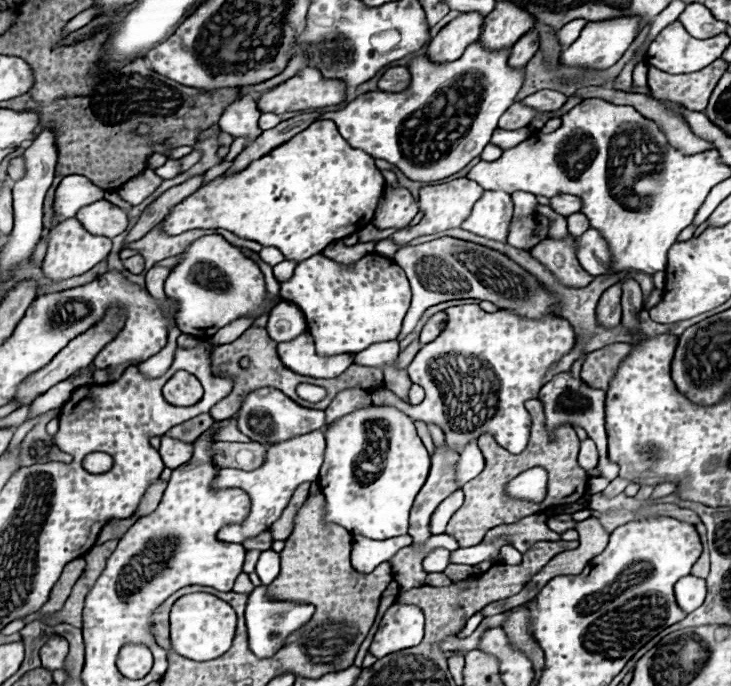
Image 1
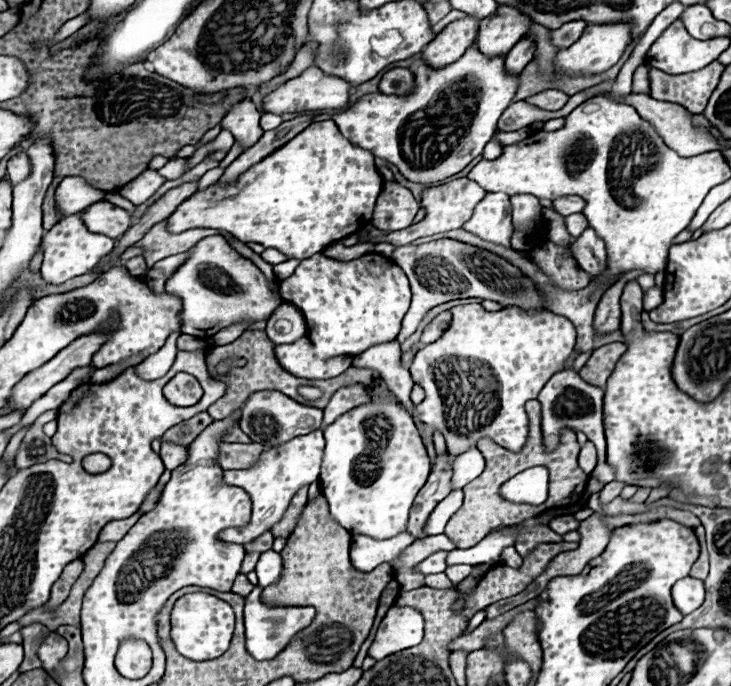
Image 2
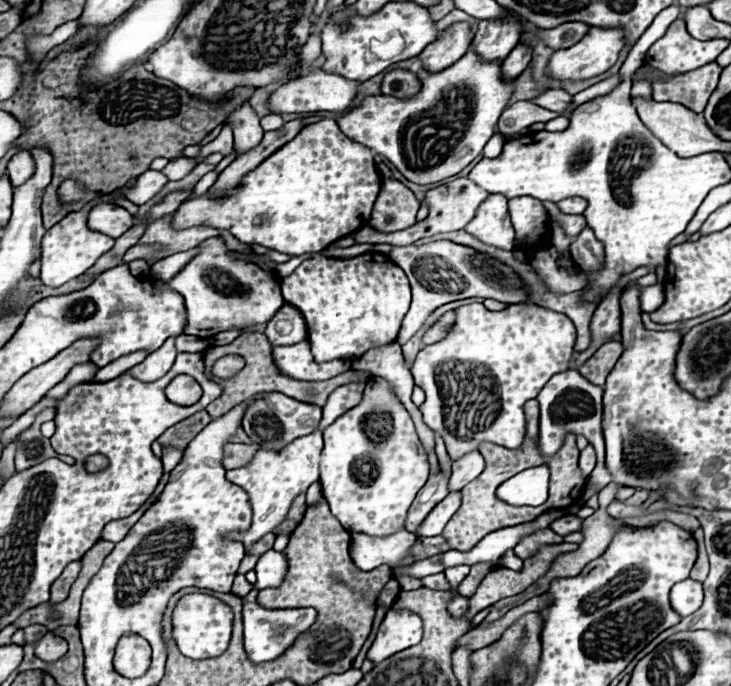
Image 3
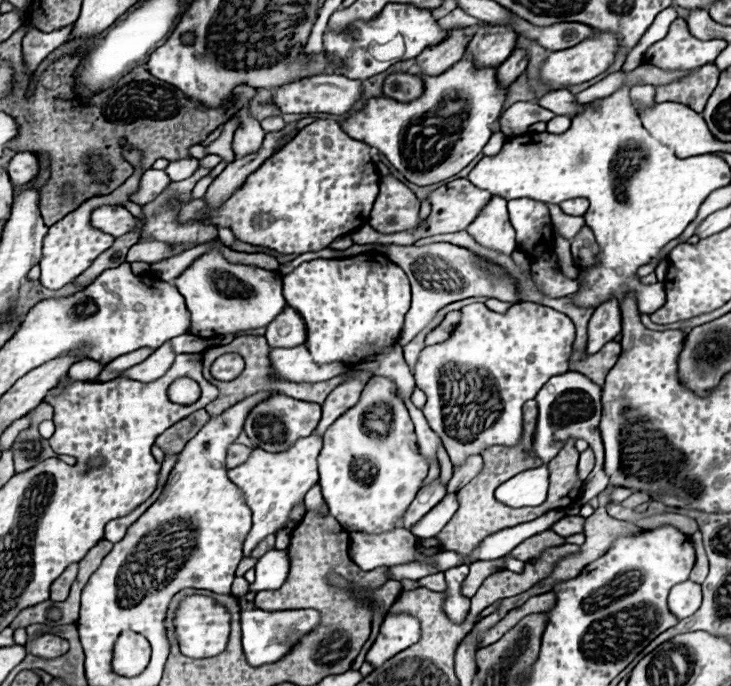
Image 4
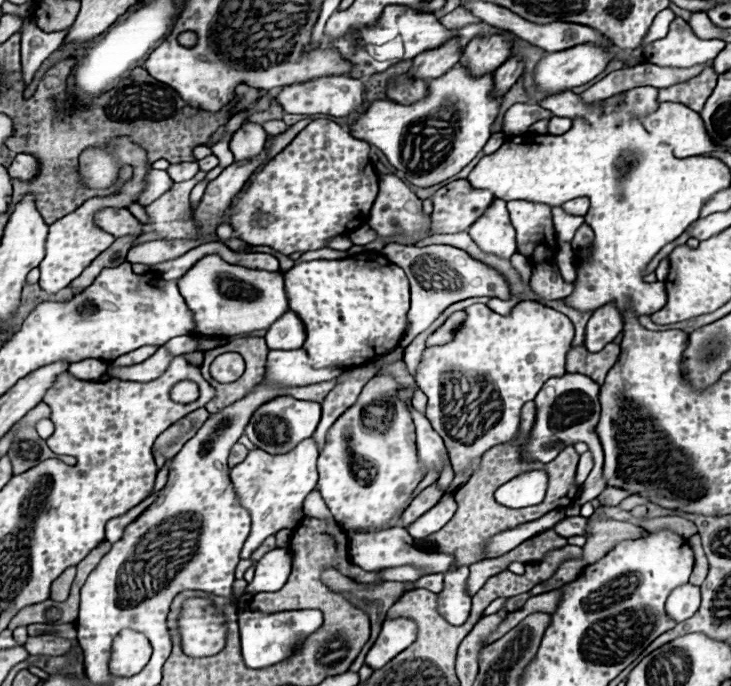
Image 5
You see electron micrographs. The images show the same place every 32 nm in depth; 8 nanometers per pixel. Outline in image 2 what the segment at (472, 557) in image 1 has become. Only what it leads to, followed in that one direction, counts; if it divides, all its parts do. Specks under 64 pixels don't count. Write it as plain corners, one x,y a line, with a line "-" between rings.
498,532
498,534
486,536
482,542
478,542
472,548
450,550
448,558
446,558
446,564
448,566
452,566
452,564
476,566
476,564
484,564
484,562
486,564
498,564
500,562
500,552
506,546
514,544
514,536
516,536
514,532

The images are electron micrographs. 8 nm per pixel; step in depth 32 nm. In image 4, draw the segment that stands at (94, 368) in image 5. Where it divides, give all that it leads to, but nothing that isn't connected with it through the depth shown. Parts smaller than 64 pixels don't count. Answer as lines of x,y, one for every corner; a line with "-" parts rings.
82,360
82,362
76,362
70,370
68,370
68,378
72,382
88,382
88,380
96,380
96,376
100,374
104,366
100,364
94,364
94,360

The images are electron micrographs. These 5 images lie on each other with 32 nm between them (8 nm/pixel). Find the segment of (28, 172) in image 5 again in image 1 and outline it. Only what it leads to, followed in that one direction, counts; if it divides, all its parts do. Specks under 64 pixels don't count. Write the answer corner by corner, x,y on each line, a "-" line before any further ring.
14,158
8,166
8,176
10,180
16,180
16,178
22,178
24,176
24,158

